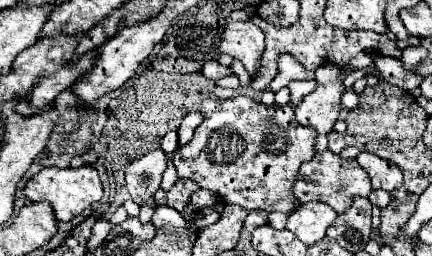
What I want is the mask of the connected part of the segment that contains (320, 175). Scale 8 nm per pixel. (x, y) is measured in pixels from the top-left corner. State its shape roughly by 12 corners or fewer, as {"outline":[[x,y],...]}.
{"outline":[[330,150],[300,166],[294,194],[338,214],[372,192],[356,160]]}

